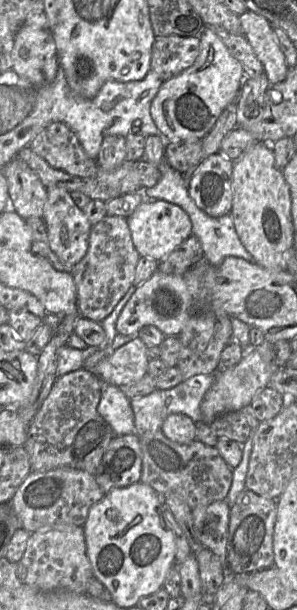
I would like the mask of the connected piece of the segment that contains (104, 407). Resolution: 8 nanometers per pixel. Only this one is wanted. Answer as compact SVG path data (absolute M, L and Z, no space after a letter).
M101 380L98 414L111 426L115 436L135 433L134 413L130 399L116 386Z

